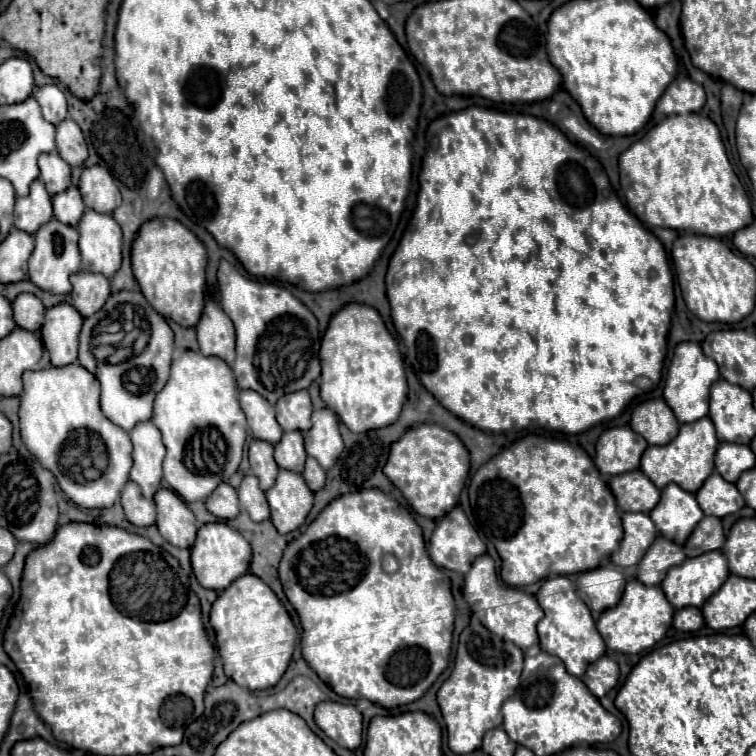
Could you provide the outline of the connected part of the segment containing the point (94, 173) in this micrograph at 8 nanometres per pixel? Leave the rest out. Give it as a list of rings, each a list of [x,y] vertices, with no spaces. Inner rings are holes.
[[[103,166],[85,168],[79,180],[79,190],[85,206],[95,212],[111,214],[121,204],[121,192],[109,170]]]

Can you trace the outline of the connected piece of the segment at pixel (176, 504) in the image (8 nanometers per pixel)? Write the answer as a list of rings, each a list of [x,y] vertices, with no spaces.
[[[159,488],[155,494],[157,528],[161,536],[179,548],[191,548],[197,534],[197,518],[187,504],[171,490]]]

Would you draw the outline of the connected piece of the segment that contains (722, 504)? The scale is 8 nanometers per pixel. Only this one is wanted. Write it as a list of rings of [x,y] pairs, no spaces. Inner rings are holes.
[[[713,472],[703,486],[695,492],[697,502],[701,504],[701,510],[705,516],[717,516],[723,518],[727,514],[733,514],[745,506],[743,496],[735,488],[735,484],[723,480],[717,472]]]

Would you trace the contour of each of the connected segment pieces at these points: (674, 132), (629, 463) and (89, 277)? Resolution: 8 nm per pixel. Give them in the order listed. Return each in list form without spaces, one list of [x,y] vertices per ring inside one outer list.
[[[701,114],[667,116],[619,156],[619,184],[627,208],[644,225],[725,236],[753,222],[751,204],[735,176],[717,124]]]
[[[629,426],[609,428],[597,440],[595,466],[603,476],[617,476],[639,468],[639,460],[647,442]]]
[[[81,270],[81,272],[73,274],[71,284],[73,284],[71,302],[81,312],[83,318],[93,316],[93,312],[97,312],[111,294],[109,278],[97,276],[91,272]]]

